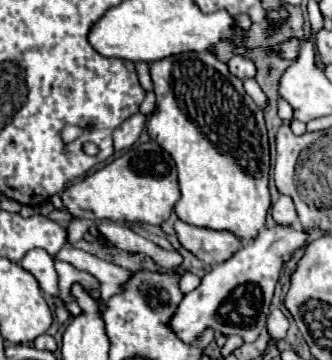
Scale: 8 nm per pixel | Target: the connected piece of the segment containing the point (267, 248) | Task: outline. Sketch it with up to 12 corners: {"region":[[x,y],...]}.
{"region":[[302,226],[264,228],[182,298],[170,326],[254,342]]}

